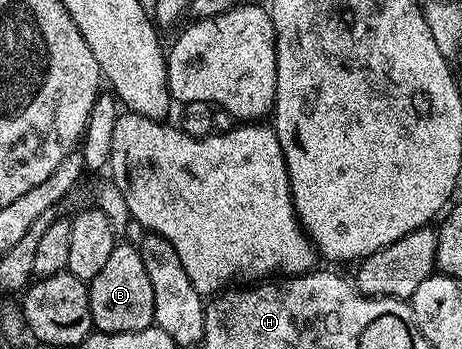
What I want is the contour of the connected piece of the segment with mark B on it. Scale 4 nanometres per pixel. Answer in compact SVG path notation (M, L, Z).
M115 244L108 263L88 282L90 310L94 329L100 333L135 333L154 325L154 304L152 303L152 282L144 267L141 248Z

